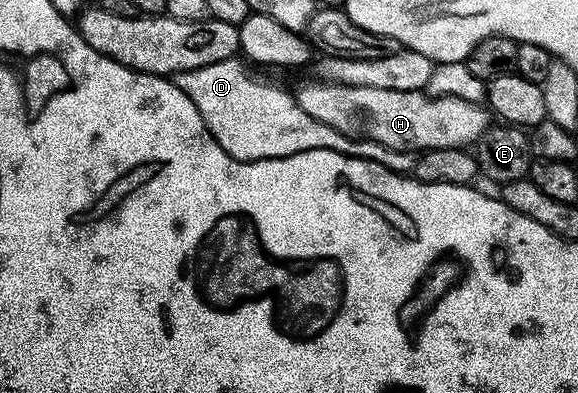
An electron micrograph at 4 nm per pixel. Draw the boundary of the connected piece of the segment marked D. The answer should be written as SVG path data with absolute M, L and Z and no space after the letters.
M225 56L217 64L183 70L173 78L175 86L181 88L181 92L193 100L197 112L201 112L201 120L205 120L205 128L209 128L213 140L217 140L229 156L242 162L256 162L266 158L288 158L297 152L332 150L350 158L376 162L396 172L414 171L414 153L385 148L385 144L370 142L368 138L350 138L329 128L329 124L321 124L321 120L313 120L313 116L299 106L292 91L290 94L254 78L247 71L248 63L236 58Z

